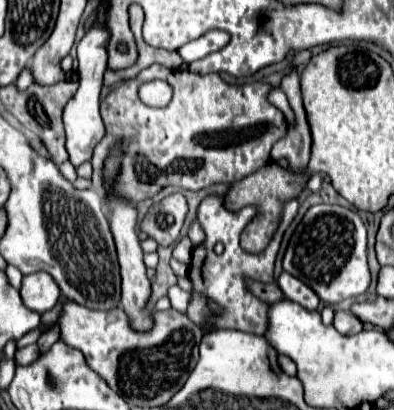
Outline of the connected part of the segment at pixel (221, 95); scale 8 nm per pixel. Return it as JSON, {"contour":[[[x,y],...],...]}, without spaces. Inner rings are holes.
{"contour":[[[158,63],[146,67],[134,79],[126,79],[114,87],[102,101],[100,111],[106,135],[94,149],[92,189],[104,197],[106,189],[100,171],[108,151],[120,141],[124,157],[116,191],[136,203],[154,197],[168,185],[198,191],[214,183],[232,183],[252,175],[270,163],[272,145],[288,133],[284,113],[268,101],[272,89],[274,87],[268,83],[250,83],[242,87],[226,85],[216,73],[198,75],[168,69]],[[154,79],[162,79],[174,89],[170,105],[162,109],[148,107],[138,97],[140,85]]]}

